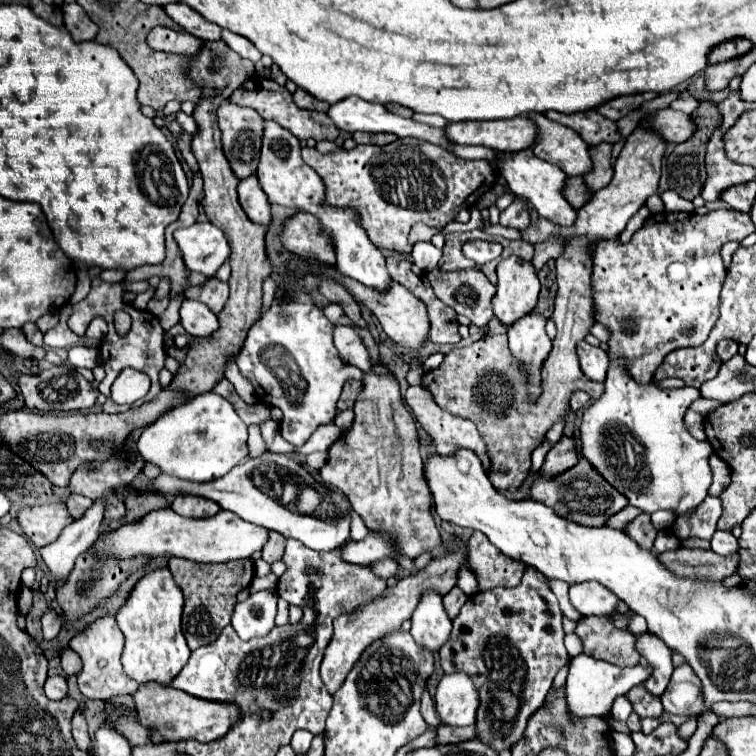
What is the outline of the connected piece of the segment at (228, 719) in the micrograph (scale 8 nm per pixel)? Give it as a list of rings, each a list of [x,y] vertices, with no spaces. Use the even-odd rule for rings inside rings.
[[[158,683],[142,685],[132,695],[132,699],[134,699],[134,709],[138,711],[140,721],[144,721],[144,725],[148,725],[148,729],[152,731],[154,743],[184,741],[184,739],[196,739],[200,743],[210,743],[210,741],[226,735],[226,731],[238,719],[238,707],[236,705],[204,701],[204,699],[192,697],[188,693],[180,693],[174,687],[162,687]]]

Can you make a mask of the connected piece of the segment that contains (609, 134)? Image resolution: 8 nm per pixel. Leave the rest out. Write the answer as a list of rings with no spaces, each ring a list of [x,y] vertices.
[[[594,109],[584,111],[584,113],[572,113],[572,115],[546,111],[546,117],[552,119],[554,123],[560,123],[560,125],[574,129],[590,147],[600,145],[600,143],[612,143],[614,145],[622,139],[618,133],[618,125],[612,123],[610,119],[602,117]]]

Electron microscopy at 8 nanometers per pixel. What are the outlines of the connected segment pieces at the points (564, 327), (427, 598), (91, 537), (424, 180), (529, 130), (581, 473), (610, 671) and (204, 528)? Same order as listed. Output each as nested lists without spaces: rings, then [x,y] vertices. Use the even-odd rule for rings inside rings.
[[[638,125],[630,137],[626,139],[626,145],[616,161],[616,167],[614,167],[614,177],[610,181],[608,187],[600,189],[594,193],[592,201],[586,203],[582,209],[578,209],[578,219],[572,227],[568,229],[560,229],[558,225],[552,225],[552,221],[544,219],[544,217],[538,217],[538,221],[530,223],[528,229],[520,231],[522,239],[528,241],[528,243],[540,243],[544,241],[550,233],[564,233],[568,237],[566,241],[566,247],[564,247],[564,253],[562,257],[556,261],[556,273],[558,273],[558,295],[556,295],[556,305],[554,305],[554,311],[552,311],[552,321],[556,323],[558,327],[558,335],[554,339],[554,349],[552,353],[548,355],[548,359],[544,361],[542,365],[542,395],[538,397],[538,401],[532,405],[528,403],[528,395],[526,395],[526,377],[524,373],[520,371],[520,365],[514,361],[510,349],[508,349],[508,339],[506,335],[488,335],[486,339],[478,339],[474,341],[472,345],[468,347],[454,347],[446,357],[444,357],[444,363],[430,371],[430,373],[424,373],[422,377],[422,387],[426,387],[432,395],[434,395],[434,401],[450,411],[452,415],[460,415],[460,417],[468,417],[470,421],[476,423],[480,435],[484,437],[486,445],[488,445],[488,451],[490,451],[490,457],[492,457],[492,473],[490,473],[490,481],[492,485],[498,489],[498,491],[506,491],[508,487],[520,487],[524,483],[524,479],[528,477],[530,473],[530,467],[532,467],[532,461],[530,461],[530,455],[532,451],[544,441],[544,435],[546,431],[556,423],[560,421],[562,417],[566,417],[570,413],[570,405],[568,405],[568,399],[570,399],[570,393],[576,391],[580,385],[580,381],[576,381],[582,373],[580,369],[580,363],[578,363],[578,355],[576,355],[576,343],[582,341],[586,335],[588,335],[588,329],[590,325],[594,323],[592,315],[594,315],[594,299],[592,299],[592,285],[590,285],[590,275],[592,275],[592,251],[590,251],[590,245],[596,241],[596,239],[616,239],[628,219],[646,203],[646,199],[650,195],[654,195],[658,191],[658,181],[660,181],[660,173],[662,173],[662,159],[664,159],[664,153],[666,153],[666,141],[656,135],[652,129],[648,129],[646,125]]]
[[[432,589],[424,591],[412,615],[410,633],[416,639],[416,643],[436,653],[444,645],[444,641],[448,641],[450,629],[452,629],[452,621],[444,611],[442,595]]]
[[[98,499],[94,501],[94,507],[90,507],[84,513],[84,517],[64,527],[62,535],[52,545],[40,549],[40,555],[54,581],[64,581],[70,575],[78,555],[84,553],[88,545],[92,545],[98,539],[102,519],[104,519],[104,499]]]
[[[396,139],[384,147],[358,145],[352,151],[342,149],[328,155],[304,147],[302,159],[324,183],[324,205],[354,209],[360,227],[368,233],[374,245],[406,255],[412,251],[408,233],[414,223],[422,221],[430,227],[444,227],[460,209],[472,207],[496,179],[488,161],[462,159],[438,145],[416,139]],[[410,143],[418,143],[420,153],[416,153]]]
[[[530,117],[504,121],[464,121],[446,127],[448,139],[460,145],[484,145],[504,153],[518,153],[536,143],[536,123]]]
[[[580,459],[572,469],[564,471],[556,479],[544,479],[542,475],[538,475],[530,497],[552,507],[562,517],[586,527],[602,527],[608,517],[612,517],[628,505],[628,499],[622,493],[618,493],[610,483],[606,483],[586,459]]]
[[[576,655],[570,659],[570,673],[566,681],[566,701],[568,709],[574,717],[602,717],[610,713],[612,703],[618,695],[628,693],[628,689],[644,683],[652,675],[652,667],[644,665],[634,665],[634,667],[616,667],[606,661],[594,659],[590,655]]]
[[[160,509],[148,513],[144,519],[124,525],[114,533],[102,535],[96,541],[96,549],[110,551],[118,559],[136,557],[136,555],[174,555],[192,559],[198,563],[226,563],[232,559],[248,559],[252,553],[262,551],[268,541],[268,529],[252,525],[230,511],[220,511],[208,519],[186,519],[174,513],[172,509]]]

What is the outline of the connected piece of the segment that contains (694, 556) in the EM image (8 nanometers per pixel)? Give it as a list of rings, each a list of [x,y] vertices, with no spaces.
[[[678,547],[674,551],[666,551],[658,555],[660,561],[674,573],[682,577],[710,577],[710,579],[726,579],[736,573],[740,565],[740,555],[722,557],[718,553],[704,549],[686,549]]]

